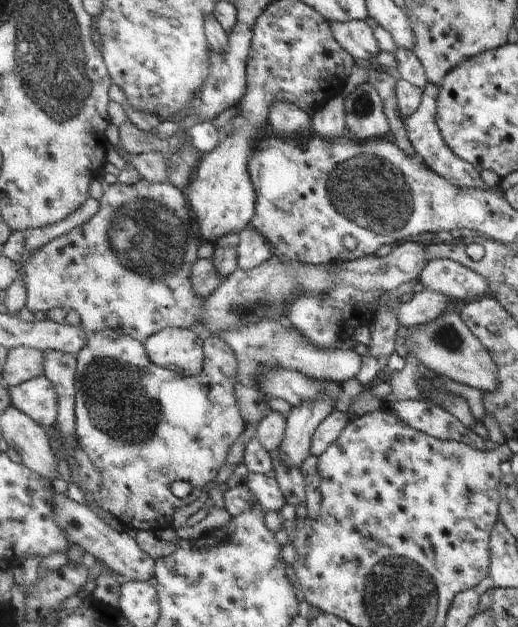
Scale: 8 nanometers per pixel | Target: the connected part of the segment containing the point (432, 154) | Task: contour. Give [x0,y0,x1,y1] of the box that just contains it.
[404,82,498,190]

